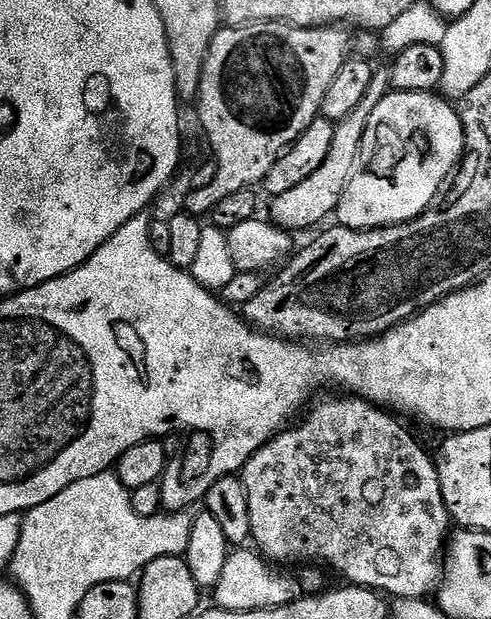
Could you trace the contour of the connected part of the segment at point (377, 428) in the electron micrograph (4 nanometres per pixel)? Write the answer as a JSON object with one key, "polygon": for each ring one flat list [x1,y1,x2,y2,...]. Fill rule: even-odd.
{"polygon":[[345,394,340,398,342,400,314,403,296,423,286,428,284,432,278,432,272,440,268,440,241,469,239,475,247,490,247,510,251,514,252,543,266,561,274,560,277,564,329,564,330,570,335,575,345,576,346,585,372,588,373,591,389,598,423,600,432,597,443,575,443,553,447,547,447,533,451,528,451,517,443,502,434,457,428,456,421,449,420,442,397,421,400,419,396,415,352,394]]}

